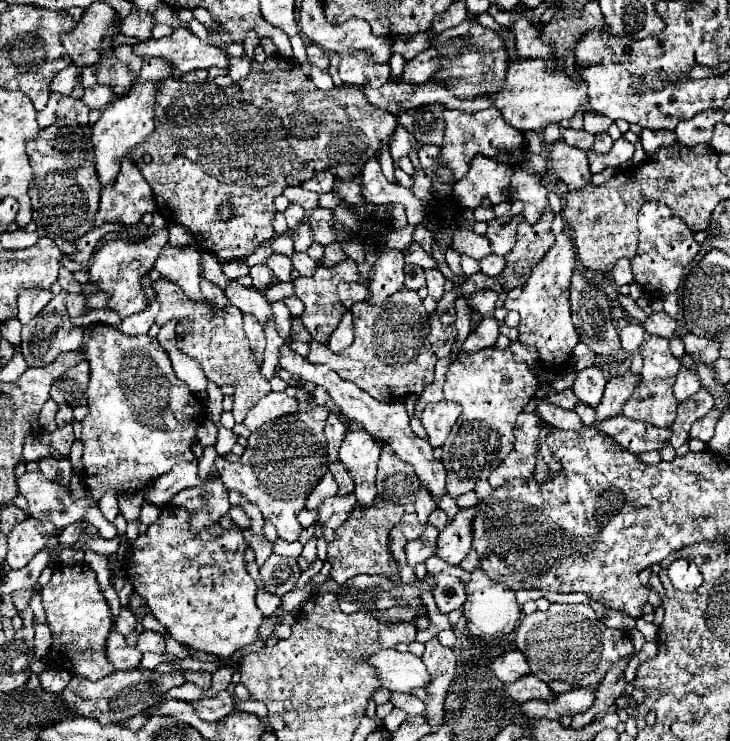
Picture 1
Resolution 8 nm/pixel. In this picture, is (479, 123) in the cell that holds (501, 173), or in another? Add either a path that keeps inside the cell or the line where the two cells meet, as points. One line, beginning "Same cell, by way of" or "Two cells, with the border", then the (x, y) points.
Two cells, with the border (461, 179), (469, 170), (469, 164), (477, 154), (482, 154), (486, 157), (494, 158), (497, 162), (509, 163), (516, 167)

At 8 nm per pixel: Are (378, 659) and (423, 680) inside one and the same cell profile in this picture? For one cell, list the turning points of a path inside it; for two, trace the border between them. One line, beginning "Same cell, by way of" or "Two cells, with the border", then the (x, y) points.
Same cell, by way of (401, 668)

